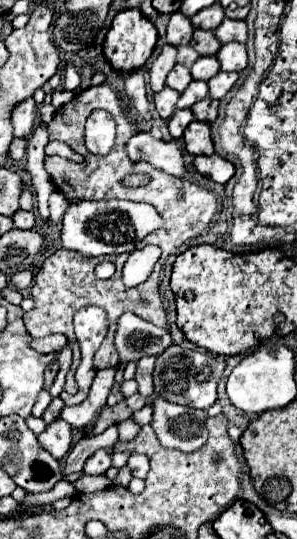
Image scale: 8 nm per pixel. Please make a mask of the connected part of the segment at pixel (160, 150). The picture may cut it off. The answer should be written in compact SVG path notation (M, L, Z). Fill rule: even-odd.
M140 132L132 136L126 144L126 152L132 160L144 160L152 166L172 174L172 176L184 176L186 174L186 162L184 162L184 150L178 146L178 142L164 142L152 138L148 132Z

